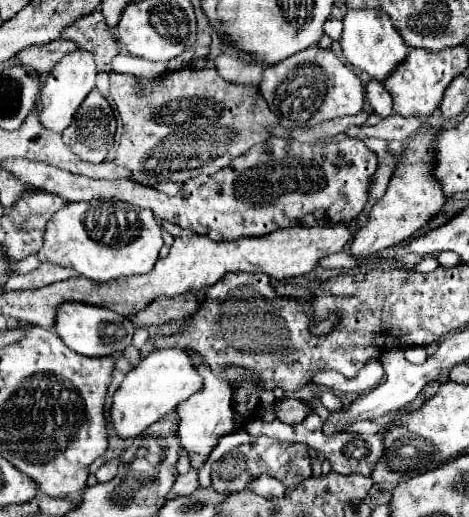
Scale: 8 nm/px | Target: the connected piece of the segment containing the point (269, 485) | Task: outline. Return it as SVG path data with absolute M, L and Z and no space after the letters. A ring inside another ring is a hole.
M259 477L255 479L255 483L251 483L251 491L259 493L265 499L273 499L285 495L285 485L281 481L275 481L273 477Z

